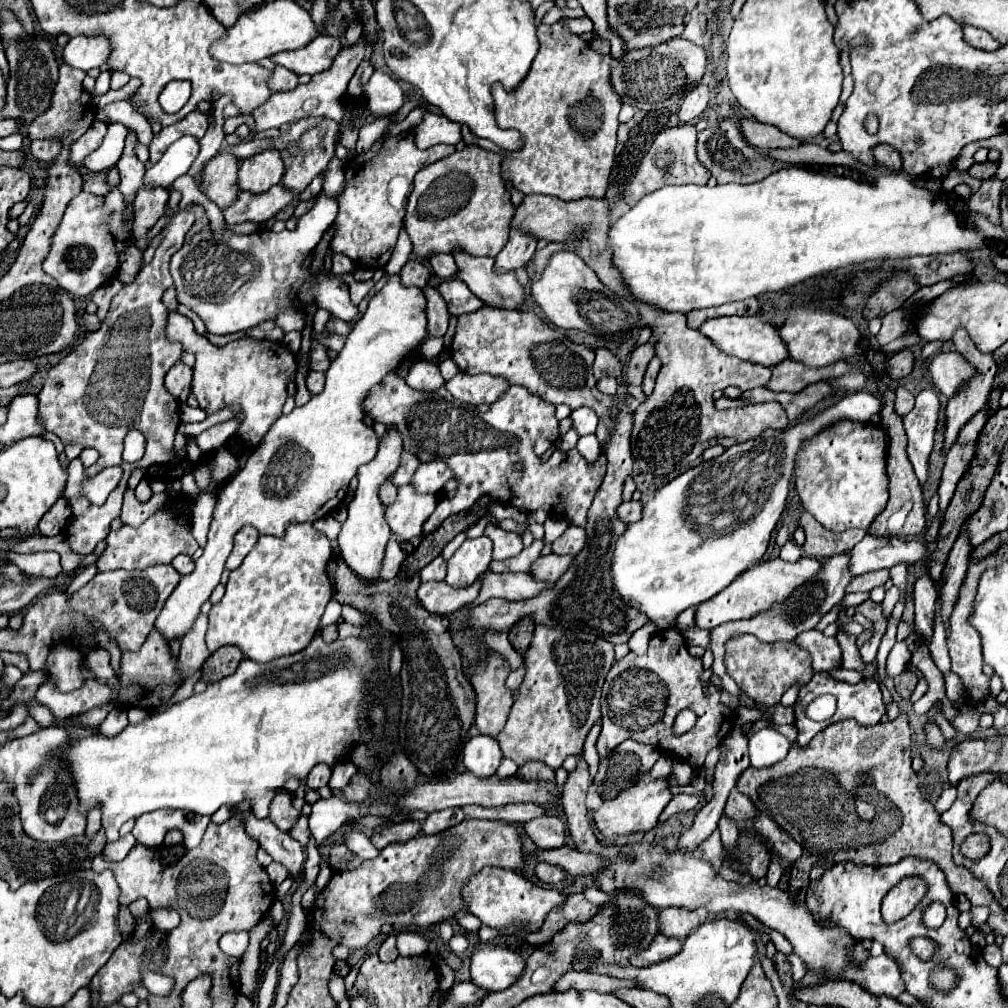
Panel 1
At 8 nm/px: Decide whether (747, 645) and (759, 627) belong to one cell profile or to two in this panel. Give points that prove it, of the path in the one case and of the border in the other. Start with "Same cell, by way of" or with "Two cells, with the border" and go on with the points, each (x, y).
Two cells, with the border (742, 691), (737, 686), (735, 680), (727, 674), (724, 663), (724, 645), (726, 645), (729, 638), (741, 634), (752, 634), (764, 643), (793, 641)

